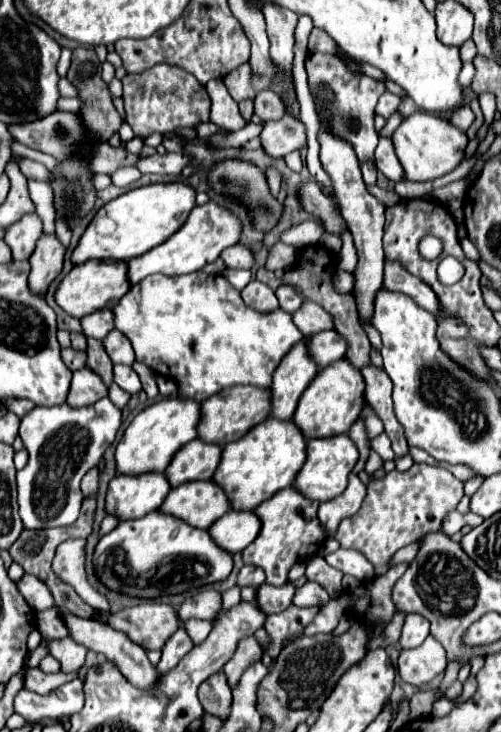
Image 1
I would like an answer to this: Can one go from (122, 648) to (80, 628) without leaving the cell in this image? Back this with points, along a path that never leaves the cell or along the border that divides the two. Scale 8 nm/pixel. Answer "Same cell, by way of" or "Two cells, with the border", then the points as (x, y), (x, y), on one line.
Same cell, by way of (111, 641)

